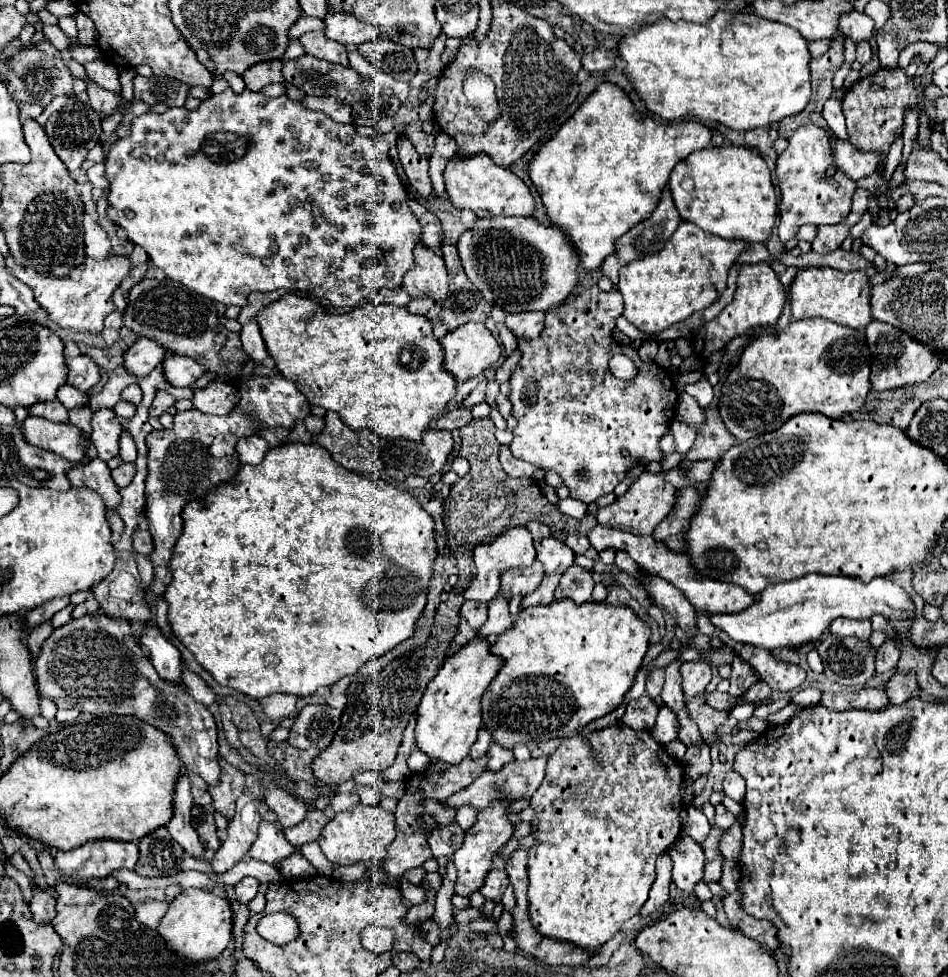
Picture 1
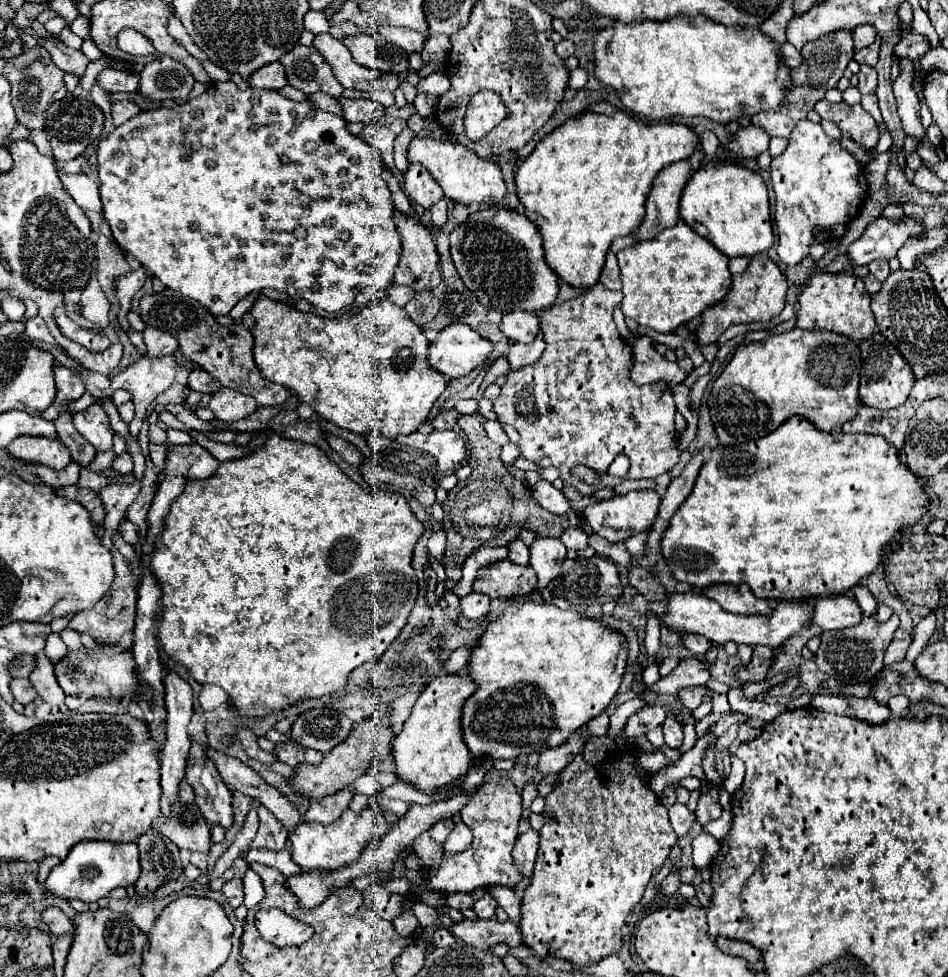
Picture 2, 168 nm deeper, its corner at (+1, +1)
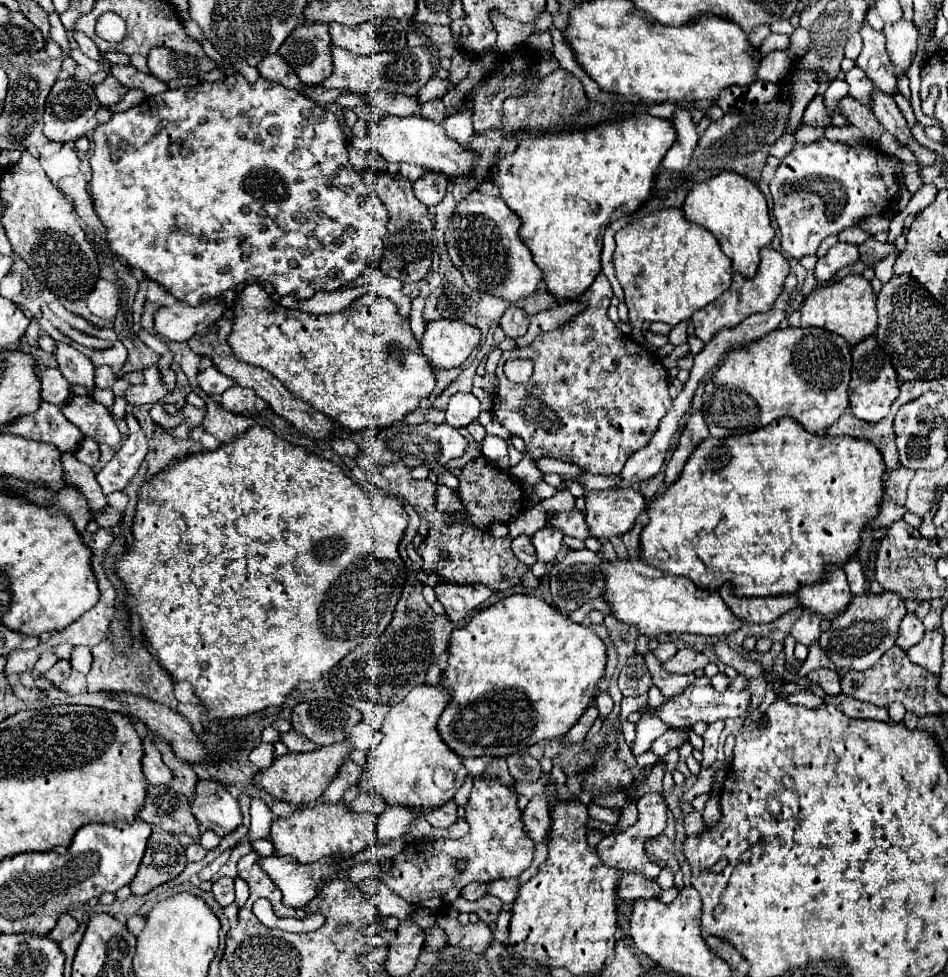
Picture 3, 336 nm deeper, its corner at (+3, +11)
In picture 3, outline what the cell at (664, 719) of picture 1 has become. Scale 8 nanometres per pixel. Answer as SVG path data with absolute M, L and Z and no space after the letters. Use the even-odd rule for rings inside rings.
M642 716L640 720L638 720L638 724L636 724L636 738L634 738L634 742L632 742L632 746L630 746L630 752L634 754L634 756L638 756L638 754L644 754L644 752L648 752L650 750L650 744L658 738L658 736L662 736L664 732L668 730L668 726L658 718L658 716Z

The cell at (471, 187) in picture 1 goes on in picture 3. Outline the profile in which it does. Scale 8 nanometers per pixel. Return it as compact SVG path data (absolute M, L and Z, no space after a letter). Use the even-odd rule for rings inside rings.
M372 112L370 118L372 120L370 120L368 134L372 134L376 140L372 150L376 154L380 154L386 162L420 164L420 166L434 168L436 172L442 172L448 178L454 178L454 176L468 174L470 166L478 158L476 152L470 152L470 150L462 148L458 142L454 142L452 138L448 138L442 124L436 124L432 120L426 120L420 116L398 118L392 114L378 114L378 112Z

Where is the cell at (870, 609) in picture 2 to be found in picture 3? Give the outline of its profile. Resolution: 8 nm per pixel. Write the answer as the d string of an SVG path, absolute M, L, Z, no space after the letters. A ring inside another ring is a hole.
M850 558L846 564L844 564L844 572L848 576L848 586L852 590L852 594L864 594L864 570L860 566L860 562L856 558Z

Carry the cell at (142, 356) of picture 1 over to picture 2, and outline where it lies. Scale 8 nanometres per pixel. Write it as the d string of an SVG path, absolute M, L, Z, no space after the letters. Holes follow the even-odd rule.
M152 326L144 330L144 344L146 344L148 358L164 358L164 356L174 354L178 348L178 342L176 338L172 338L172 334L156 330Z

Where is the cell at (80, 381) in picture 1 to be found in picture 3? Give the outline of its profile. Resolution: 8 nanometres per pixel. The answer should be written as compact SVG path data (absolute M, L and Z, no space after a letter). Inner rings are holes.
M42 368L38 370L40 376L40 396L44 402L52 404L64 404L70 396L70 384L60 374L58 368Z

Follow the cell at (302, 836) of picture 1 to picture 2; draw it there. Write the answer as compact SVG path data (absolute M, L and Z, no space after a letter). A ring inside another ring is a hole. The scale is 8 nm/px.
M340 790L332 796L320 798L318 802L312 802L306 816L304 816L304 822L318 822L318 824L324 824L324 826L336 822L340 818L340 814L348 808L352 796L354 796L354 792Z

